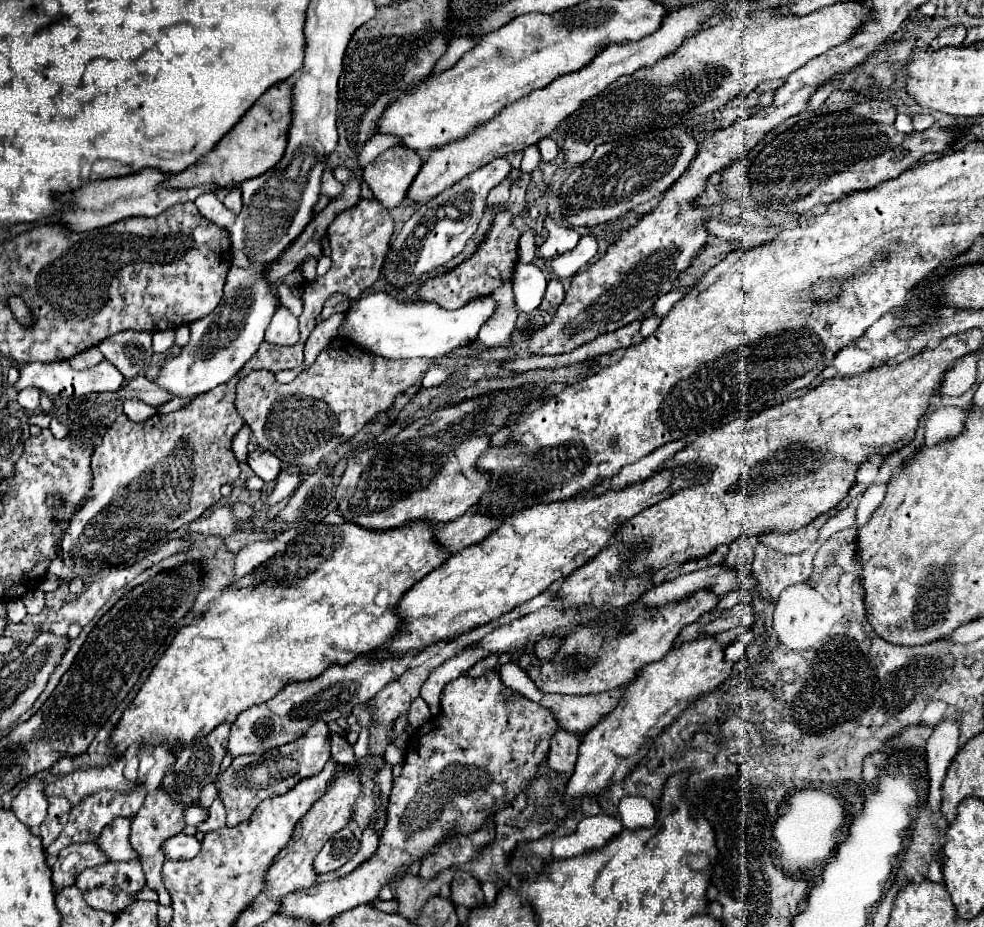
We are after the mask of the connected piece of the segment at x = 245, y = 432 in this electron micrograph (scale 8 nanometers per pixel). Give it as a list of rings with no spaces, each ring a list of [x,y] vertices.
[[[245,425],[239,435],[233,439],[233,451],[235,451],[235,457],[239,463],[247,463],[247,443],[249,443],[249,435],[251,435],[251,429]]]

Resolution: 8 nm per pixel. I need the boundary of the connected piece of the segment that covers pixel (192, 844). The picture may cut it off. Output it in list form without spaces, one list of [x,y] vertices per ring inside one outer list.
[[[185,833],[173,835],[171,839],[167,839],[163,843],[163,853],[167,859],[171,861],[185,861],[185,859],[193,859],[197,853],[201,851],[201,843]]]

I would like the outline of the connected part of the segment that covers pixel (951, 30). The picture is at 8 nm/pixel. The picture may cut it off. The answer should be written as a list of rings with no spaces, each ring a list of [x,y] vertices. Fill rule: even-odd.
[[[963,25],[959,27],[947,27],[947,31],[941,31],[939,37],[931,41],[931,49],[941,49],[941,47],[961,47],[963,39],[967,35],[967,29]]]

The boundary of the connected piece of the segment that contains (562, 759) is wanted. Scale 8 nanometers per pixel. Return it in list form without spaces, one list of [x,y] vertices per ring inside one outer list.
[[[563,729],[555,731],[555,735],[551,737],[547,765],[561,773],[573,773],[581,739],[583,739],[583,735],[579,735],[579,733],[571,733],[571,731],[563,731]]]

